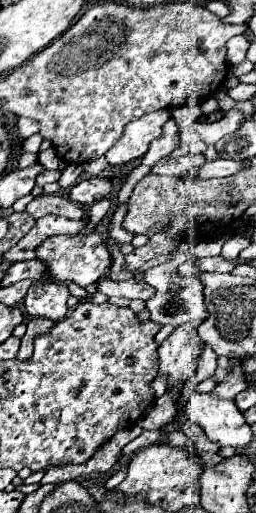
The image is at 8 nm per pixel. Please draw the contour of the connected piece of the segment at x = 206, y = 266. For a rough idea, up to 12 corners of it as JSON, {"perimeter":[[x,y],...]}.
{"perimeter":[[222,256],[200,258],[196,266],[206,272],[232,272],[234,262]]}

